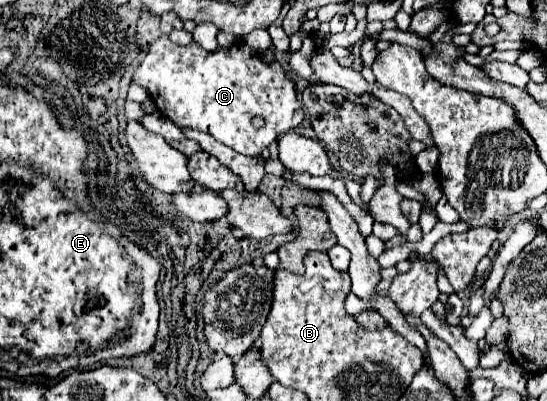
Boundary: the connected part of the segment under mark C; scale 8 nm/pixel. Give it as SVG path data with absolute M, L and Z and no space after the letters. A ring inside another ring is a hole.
M162 35L150 45L132 83L144 87L158 111L178 127L210 133L216 141L250 157L260 155L274 139L298 127L304 119L296 85L286 69L278 61L264 63L244 43L206 51L196 41L176 45L168 35ZM256 115L262 115L266 121L262 129L252 125L252 117Z

